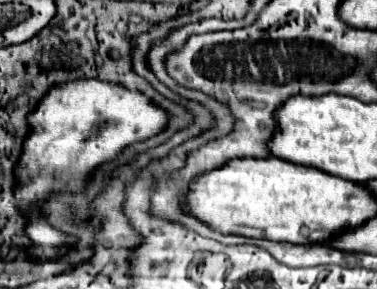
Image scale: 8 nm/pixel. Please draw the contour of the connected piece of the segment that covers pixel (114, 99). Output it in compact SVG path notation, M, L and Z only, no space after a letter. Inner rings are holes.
M78 80L50 90L28 116L28 122L32 132L24 142L24 152L16 166L16 176L22 182L16 202L32 206L46 198L50 190L80 190L94 166L114 160L134 140L158 134L166 126L166 114L146 96L118 84Z

